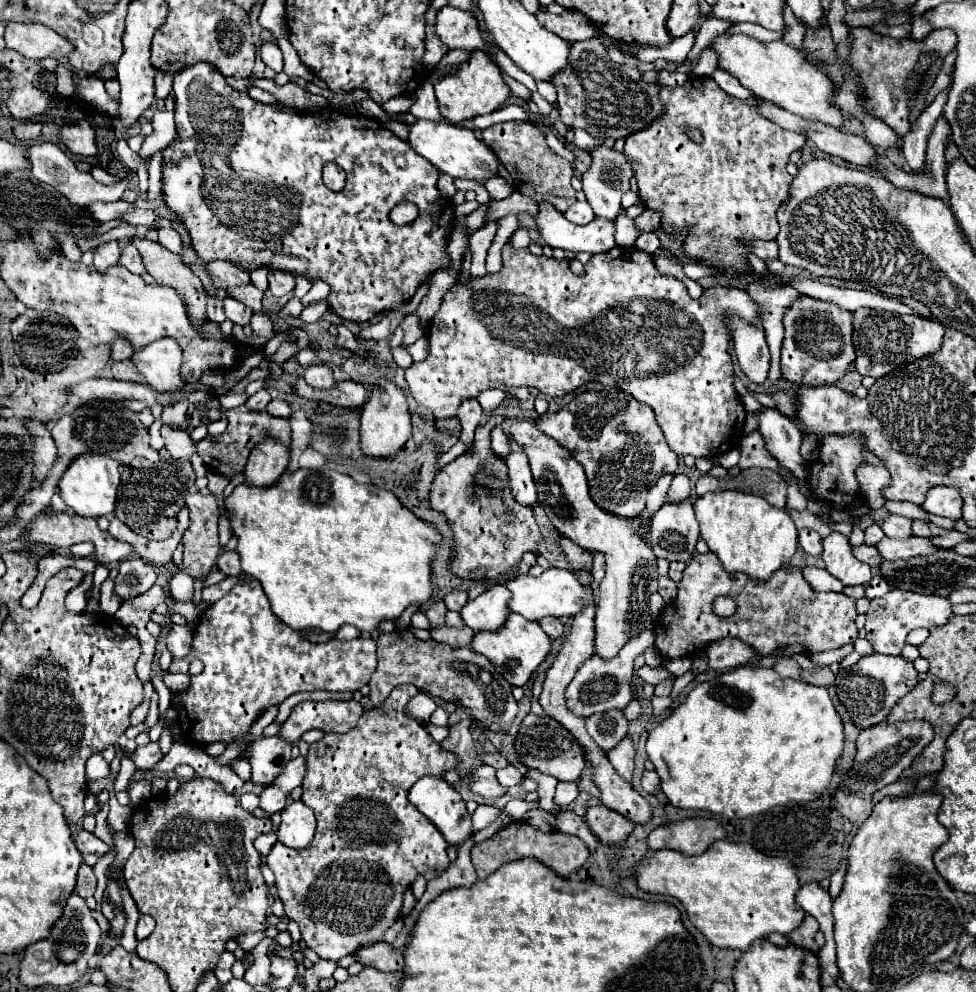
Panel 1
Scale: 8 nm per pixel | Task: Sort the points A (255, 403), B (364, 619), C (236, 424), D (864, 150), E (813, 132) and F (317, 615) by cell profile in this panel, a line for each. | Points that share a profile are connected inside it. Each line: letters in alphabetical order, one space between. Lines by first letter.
A
B F
C
D E

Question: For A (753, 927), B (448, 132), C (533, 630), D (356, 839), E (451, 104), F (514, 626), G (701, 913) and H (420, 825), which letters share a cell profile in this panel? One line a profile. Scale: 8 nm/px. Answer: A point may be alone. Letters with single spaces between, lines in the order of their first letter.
A G
B
C F
D H
E

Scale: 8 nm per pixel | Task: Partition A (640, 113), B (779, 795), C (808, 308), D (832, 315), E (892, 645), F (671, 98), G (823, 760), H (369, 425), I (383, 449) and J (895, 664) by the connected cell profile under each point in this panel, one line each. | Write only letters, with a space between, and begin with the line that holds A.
A
B G
C D
E
F
H I
J

